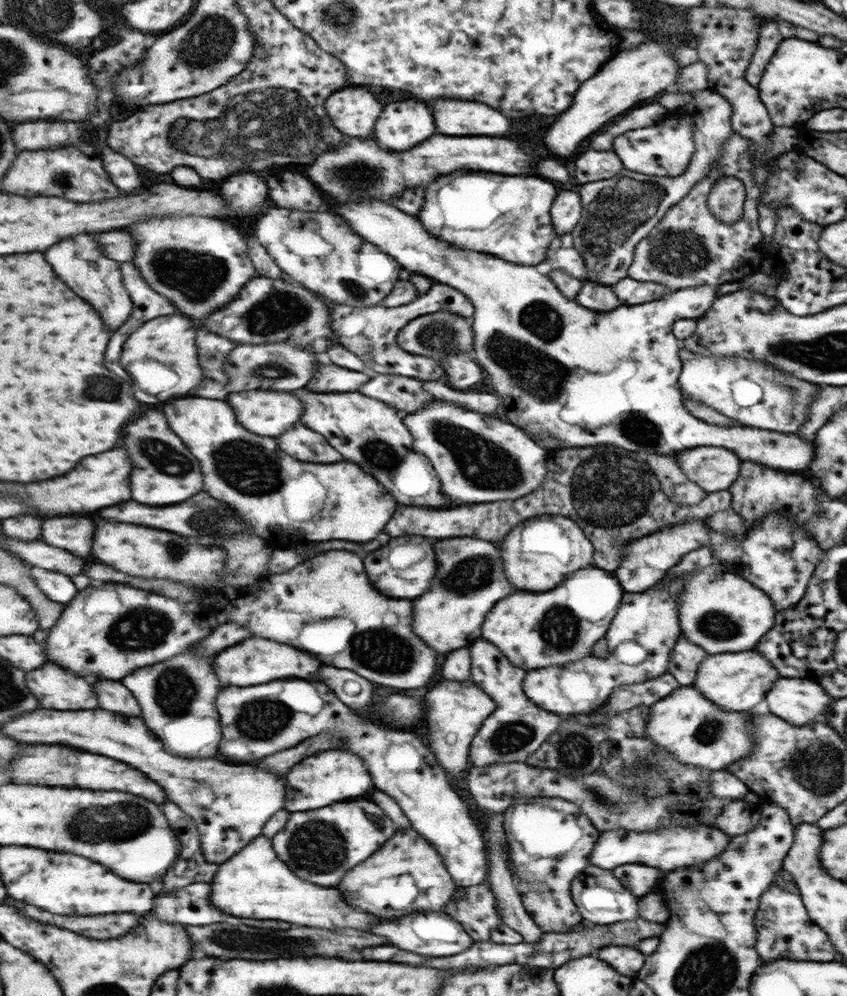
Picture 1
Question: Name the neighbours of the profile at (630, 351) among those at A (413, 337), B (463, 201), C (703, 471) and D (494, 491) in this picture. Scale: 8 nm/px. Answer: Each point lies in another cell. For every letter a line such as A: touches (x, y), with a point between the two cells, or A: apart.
A: touches (474, 339)
B: touches (468, 248)
C: touches (714, 446)
D: touches (516, 424)

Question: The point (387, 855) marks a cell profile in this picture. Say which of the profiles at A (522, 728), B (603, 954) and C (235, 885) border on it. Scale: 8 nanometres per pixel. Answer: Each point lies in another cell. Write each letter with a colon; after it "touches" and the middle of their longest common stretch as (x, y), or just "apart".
A: apart
B: apart
C: touches (354, 906)

